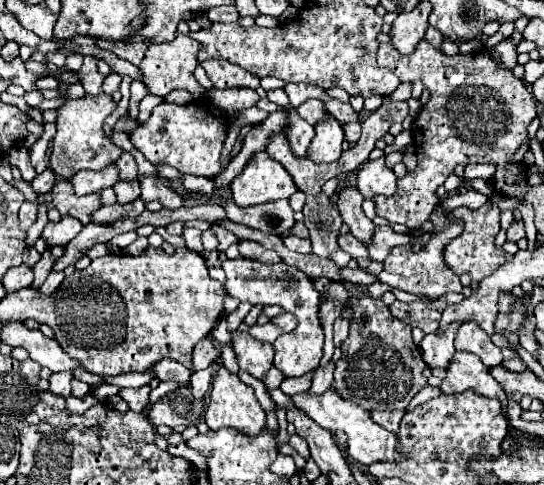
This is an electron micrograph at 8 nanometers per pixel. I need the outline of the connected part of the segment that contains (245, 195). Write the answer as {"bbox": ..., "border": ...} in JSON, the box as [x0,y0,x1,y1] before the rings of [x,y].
{"bbox":[230,152,298,206],"border":[[[258,152],[248,162],[242,174],[232,180],[230,188],[232,200],[238,206],[254,206],[270,200],[290,198],[290,194],[298,192],[292,176],[280,166],[280,162],[274,162],[264,152]]]}

